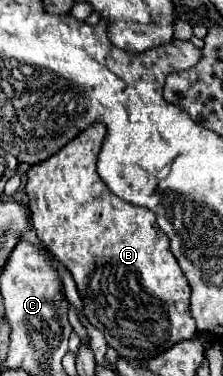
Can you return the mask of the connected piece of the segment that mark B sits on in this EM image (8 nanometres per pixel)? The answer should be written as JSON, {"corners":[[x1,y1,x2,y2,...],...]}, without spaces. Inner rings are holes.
{"corners":[[98,122,90,126,90,130,82,130,82,134,58,150,58,154,52,154,46,162,38,162,28,170,26,194,32,212,32,228,48,252,70,270,84,302,84,314,90,324,104,334,108,346,126,360,150,360,172,348,176,342,196,338,194,318,188,308,190,286,170,252,166,234,156,224,154,212,120,200,98,176,96,156,104,136,106,126],[100,262,108,262,110,272,100,272,106,270]]}

